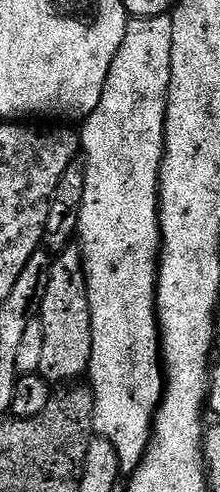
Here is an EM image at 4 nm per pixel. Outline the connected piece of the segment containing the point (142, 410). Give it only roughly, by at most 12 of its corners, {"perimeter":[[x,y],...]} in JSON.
{"perimeter":[[171,16],[129,20],[79,130],[92,432],[140,466]]}

